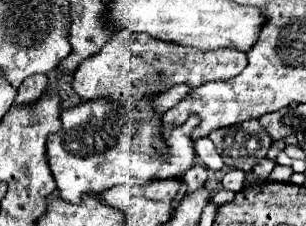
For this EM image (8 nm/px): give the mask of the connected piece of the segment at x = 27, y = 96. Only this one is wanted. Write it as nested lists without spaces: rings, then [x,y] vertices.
[[[36,74],[30,76],[26,82],[22,82],[22,86],[18,88],[18,96],[16,96],[16,104],[28,104],[38,100],[44,90],[48,88],[48,76],[46,74]]]

